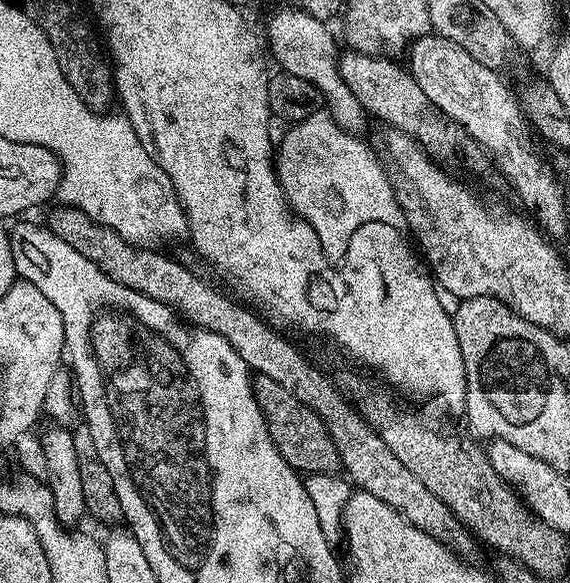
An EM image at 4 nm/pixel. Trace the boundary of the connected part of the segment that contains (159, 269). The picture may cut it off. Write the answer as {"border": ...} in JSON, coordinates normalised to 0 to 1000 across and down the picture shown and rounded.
{"border":[[[102,352],[102,357],[82,376],[77,376],[77,383],[91,400],[98,400],[98,407],[105,407],[105,413],[119,413],[119,420],[126,420],[126,427],[133,427],[133,434],[140,434],[140,441],[154,441],[154,448],[161,448],[182,470],[196,475],[196,482],[204,482],[225,496],[239,496],[239,503],[253,503],[253,509],[267,509],[267,516],[281,516],[281,523],[298,527],[325,552],[393,578],[393,585],[400,585],[400,592],[407,592],[407,599],[414,599],[414,605],[421,605],[421,612],[432,621],[432,628],[439,631],[440,638],[477,647],[481,654],[491,654],[491,660],[498,660],[498,667],[505,667],[526,690],[540,695],[540,702],[547,702],[563,715],[593,772],[593,791],[598,806],[602,810],[609,808],[605,813],[611,816],[612,827],[626,840],[653,846],[653,852],[667,852],[667,859],[674,859],[688,875],[702,880],[723,901],[730,901],[730,907],[751,914],[751,921],[772,928],[782,938],[788,938],[798,952],[825,955],[818,952],[830,949],[835,925],[825,911],[812,904],[793,873],[770,852],[753,844],[749,834],[723,813],[721,806],[695,784],[693,777],[688,777],[686,770],[681,770],[668,750],[633,712],[623,693],[588,662],[582,650],[577,650],[554,624],[542,623],[505,583],[493,581],[486,575],[489,569],[465,545],[454,544],[451,547],[442,535],[409,520],[400,508],[388,506],[379,494],[339,472],[330,460],[311,451],[309,446],[295,444],[274,432],[279,429],[265,427],[256,420],[225,417],[218,407],[211,407],[196,393],[167,383],[161,372],[154,372],[140,358]]]}

